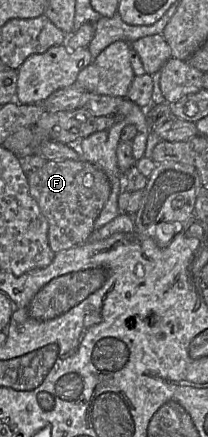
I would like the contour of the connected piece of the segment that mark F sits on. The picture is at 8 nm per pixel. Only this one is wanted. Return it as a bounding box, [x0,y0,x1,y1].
[27,160,111,254]

